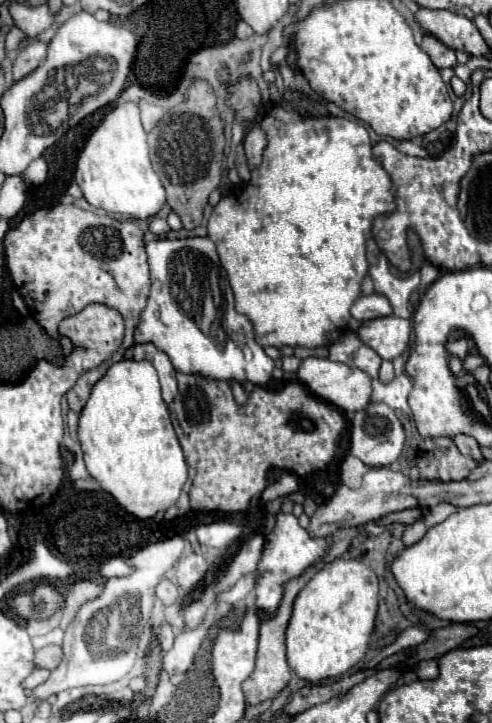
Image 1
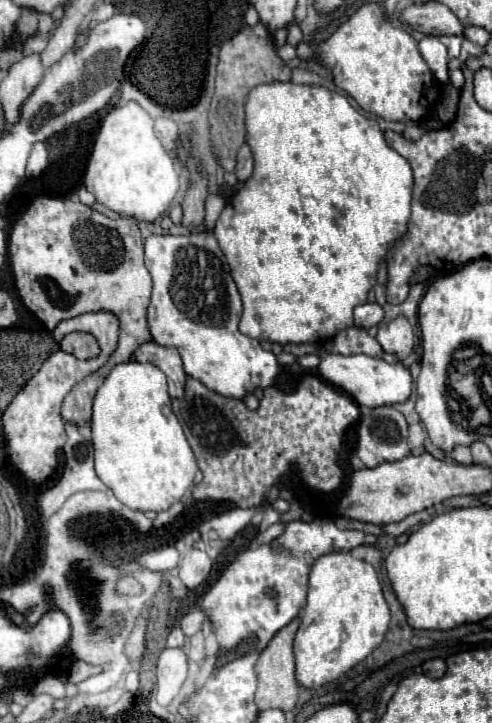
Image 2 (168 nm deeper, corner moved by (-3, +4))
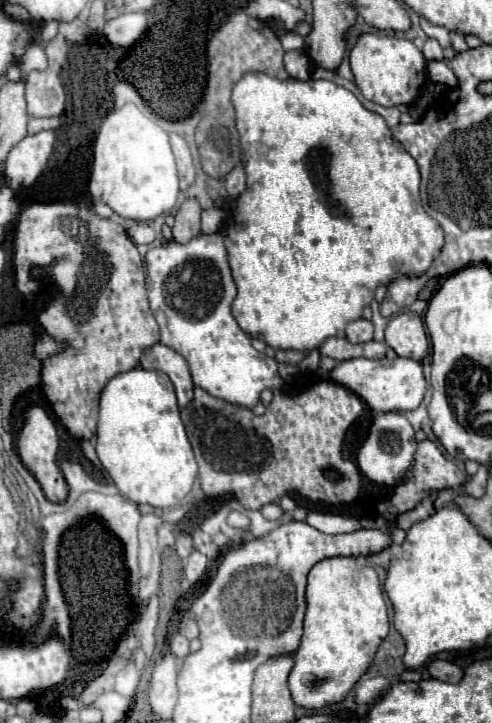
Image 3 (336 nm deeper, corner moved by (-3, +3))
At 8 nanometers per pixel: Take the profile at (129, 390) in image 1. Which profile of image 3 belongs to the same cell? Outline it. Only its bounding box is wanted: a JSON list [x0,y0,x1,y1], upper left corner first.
[96,366,198,508]

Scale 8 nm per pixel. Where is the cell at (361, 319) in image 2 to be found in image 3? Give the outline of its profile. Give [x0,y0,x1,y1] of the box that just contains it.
[346,320,374,342]

